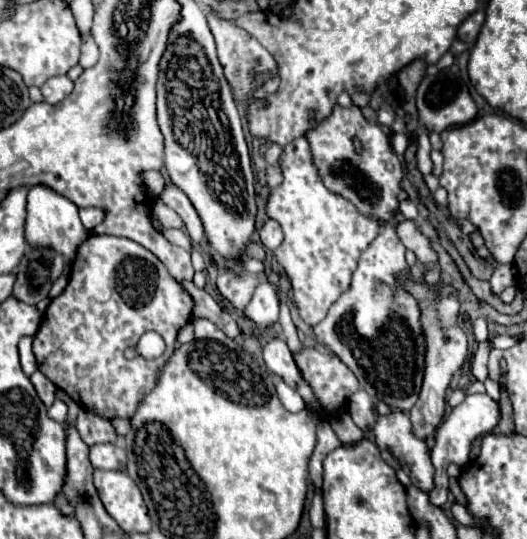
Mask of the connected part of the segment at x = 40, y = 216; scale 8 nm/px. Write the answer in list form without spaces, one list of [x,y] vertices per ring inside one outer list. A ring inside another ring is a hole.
[[[33,186],[27,194],[27,220],[25,220],[25,238],[31,248],[51,248],[61,254],[65,262],[75,260],[79,244],[89,236],[89,230],[81,224],[79,208],[65,196],[49,190],[47,186]]]

